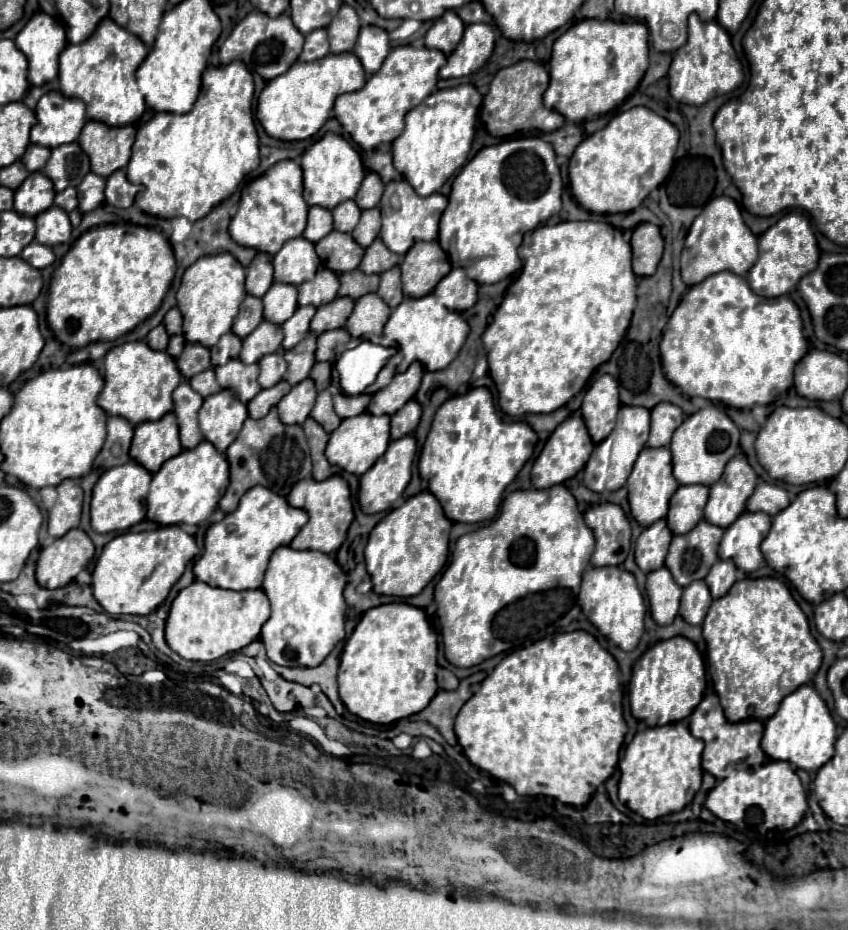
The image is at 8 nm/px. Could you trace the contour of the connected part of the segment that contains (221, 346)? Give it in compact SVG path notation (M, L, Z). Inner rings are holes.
M227 332L219 338L219 342L211 348L211 362L213 366L225 364L231 358L237 358L241 350L241 338L235 336L233 332Z

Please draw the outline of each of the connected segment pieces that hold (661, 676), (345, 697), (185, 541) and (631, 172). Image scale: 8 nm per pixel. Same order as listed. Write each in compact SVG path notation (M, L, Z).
M673 636L653 644L633 666L629 682L631 712L637 720L645 720L649 726L663 726L687 718L703 698L707 684L705 664L689 638Z
M393 602L367 610L347 640L339 666L339 696L347 710L373 724L391 724L421 712L437 692L438 633L427 614L411 604Z
M159 526L149 532L125 532L105 544L92 571L95 600L105 612L117 614L149 614L169 594L171 586L181 578L189 560L199 552L195 538L179 526Z
M645 106L617 114L605 128L587 136L569 160L569 180L575 200L585 210L597 214L639 208L645 196L663 184L673 170L678 142L677 128Z

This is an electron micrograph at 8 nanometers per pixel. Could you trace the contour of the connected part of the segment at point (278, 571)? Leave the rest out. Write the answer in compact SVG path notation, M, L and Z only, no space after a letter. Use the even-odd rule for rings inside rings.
M283 546L273 552L261 586L271 602L271 618L261 628L261 642L265 644L271 662L281 666L319 666L327 658L335 644L345 638L345 584L347 574L329 554L315 550L293 550L291 546Z

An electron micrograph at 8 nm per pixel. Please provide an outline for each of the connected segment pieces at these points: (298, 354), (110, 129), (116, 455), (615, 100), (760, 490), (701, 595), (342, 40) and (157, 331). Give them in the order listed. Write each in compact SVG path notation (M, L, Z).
M311 332L307 334L307 338L303 338L295 348L287 350L283 354L283 358L287 360L287 372L285 372L285 380L293 386L301 380L305 380L315 364L315 350L317 350L317 336Z
M147 110L139 118L139 122L127 124L127 126L109 126L97 120L89 120L79 136L79 144L91 160L91 172L107 178L115 170L125 168L131 158L131 146L135 142L135 132L151 116L153 112Z
M109 416L107 440L99 456L95 458L95 464L101 468L113 468L119 464L127 464L131 460L129 458L131 440L133 440L133 426L121 416Z
M581 20L553 44L549 60L551 82L543 94L547 108L579 122L617 108L641 82L649 66L647 26L643 22Z
M759 482L751 500L747 500L749 512L767 512L769 516L775 516L789 504L789 494L785 488L769 482Z
M695 580L695 584L689 584L687 588L683 588L683 604L679 608L679 614L689 624L701 624L711 602L713 598L709 594L705 580Z
M343 4L335 16L335 20L327 26L327 34L329 34L329 42L331 42L331 52L339 54L339 52L351 52L357 40L361 28L361 20L357 16L357 12L349 6Z
M159 324L157 328L153 328L149 334L147 334L147 344L155 350L165 350L167 348L167 342L169 342L169 334L167 330L163 328L163 324Z

